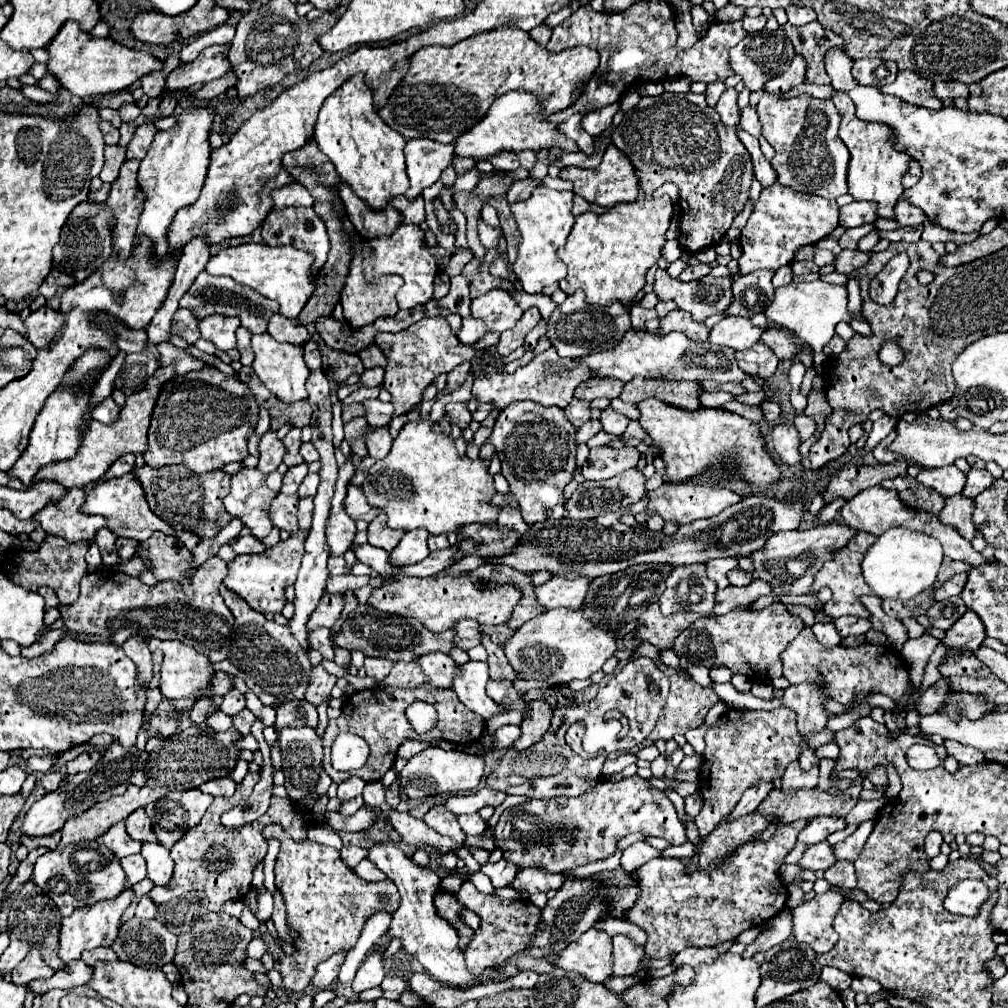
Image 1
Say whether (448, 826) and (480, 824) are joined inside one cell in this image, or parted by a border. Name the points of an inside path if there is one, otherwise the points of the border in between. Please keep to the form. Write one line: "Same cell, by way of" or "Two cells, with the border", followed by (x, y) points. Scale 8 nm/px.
Two cells, with the border (457, 815), (458, 823), (461, 825), (461, 828), (468, 835)

